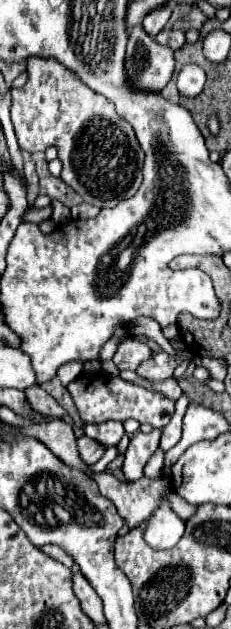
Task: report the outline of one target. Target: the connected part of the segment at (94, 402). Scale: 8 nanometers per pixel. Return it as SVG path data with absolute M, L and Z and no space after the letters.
M104 373L80 375L76 381L72 381L68 385L68 391L70 391L84 423L104 423L110 419L114 419L114 421L136 419L140 423L152 425L154 429L162 429L170 421L170 415L174 413L174 401L168 401L164 395L152 393L152 391L142 389L128 381L122 381L120 377L104 379Z

